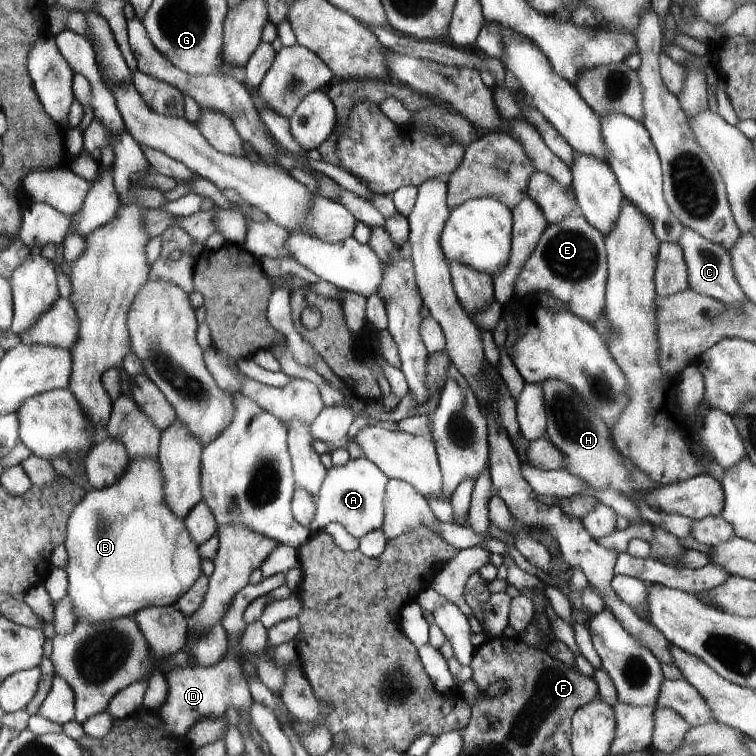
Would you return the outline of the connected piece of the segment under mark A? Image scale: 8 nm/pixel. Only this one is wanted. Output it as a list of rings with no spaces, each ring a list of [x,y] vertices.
[[[366,457],[351,458],[342,466],[329,468],[322,490],[316,498],[316,528],[323,529],[326,525],[337,522],[357,539],[371,530],[382,528],[387,506],[388,482],[390,479],[383,473],[383,470]]]

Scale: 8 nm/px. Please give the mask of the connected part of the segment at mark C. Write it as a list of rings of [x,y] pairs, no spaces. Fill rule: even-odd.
[[[684,228],[680,235],[678,244],[683,250],[684,260],[687,262],[687,273],[689,286],[693,291],[701,295],[708,295],[713,299],[726,303],[729,307],[741,308],[745,302],[745,294],[735,279],[730,253],[719,244],[714,244],[705,239],[700,233],[692,229]]]

